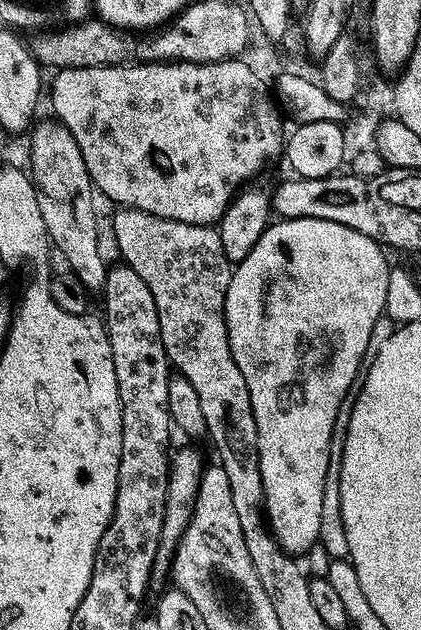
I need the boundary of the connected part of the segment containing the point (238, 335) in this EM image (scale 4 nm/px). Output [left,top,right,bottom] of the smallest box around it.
[225,220,393,558]

